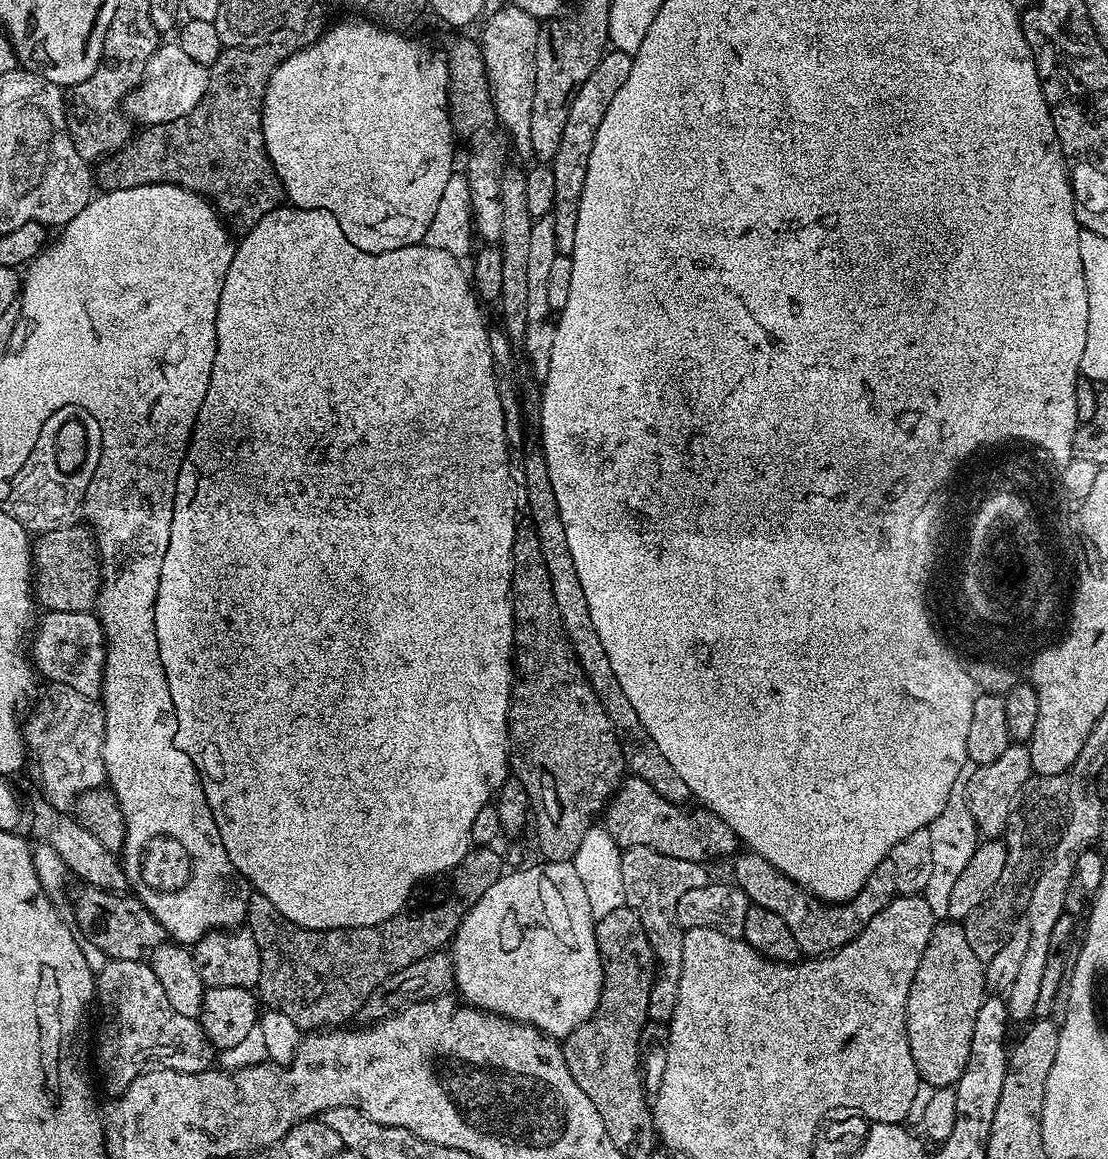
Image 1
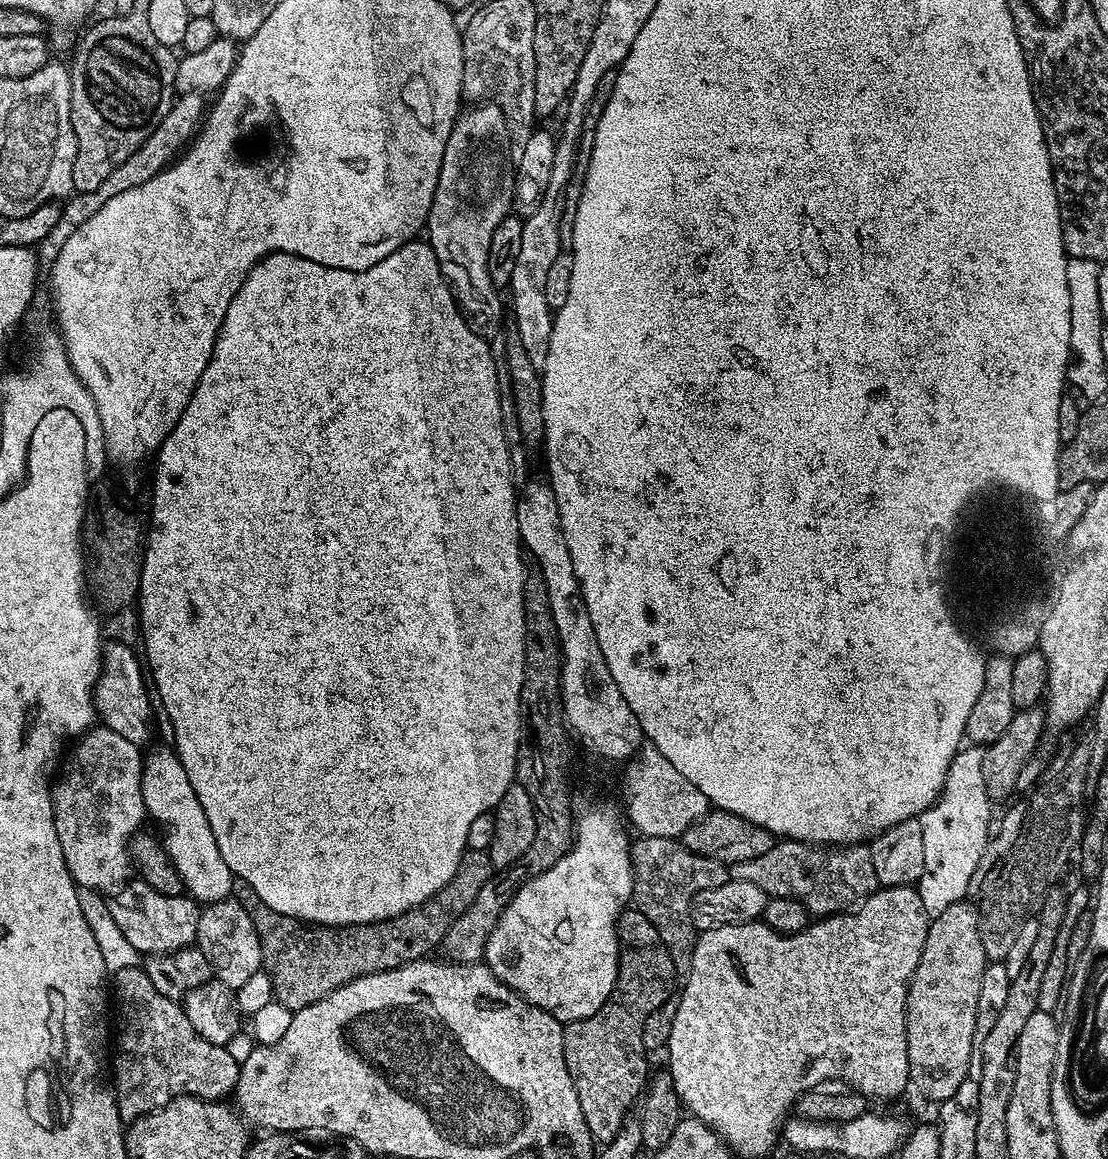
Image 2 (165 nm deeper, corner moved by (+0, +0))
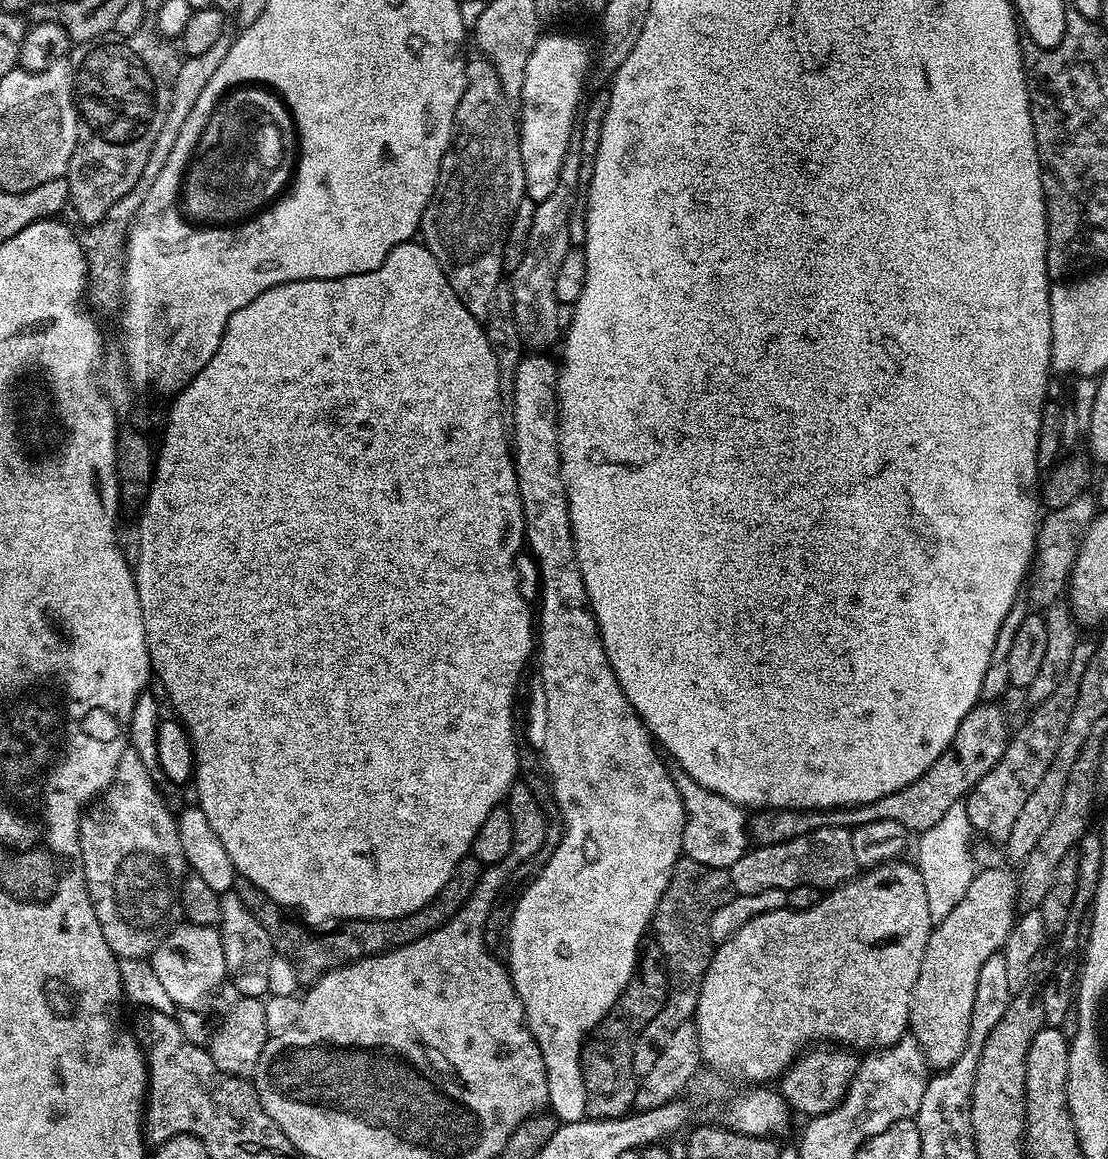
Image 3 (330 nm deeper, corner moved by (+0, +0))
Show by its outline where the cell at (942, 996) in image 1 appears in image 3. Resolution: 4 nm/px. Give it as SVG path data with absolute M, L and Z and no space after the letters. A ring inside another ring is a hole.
M981 867L954 910L934 924L926 942L918 982L912 992L912 1013L908 1016L910 1034L918 1042L929 1069L943 1070L954 1066L954 1062L962 1058L962 1050L966 1050L970 1038L970 1018L974 1014L974 990L978 990L978 974L982 971L986 958L997 955L1003 949L1017 915L1017 877L1011 876L1004 868Z

